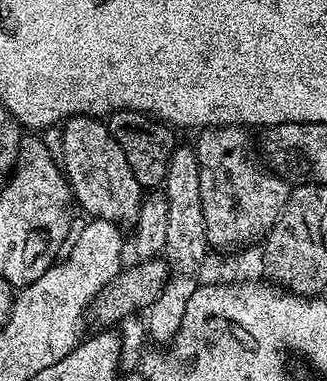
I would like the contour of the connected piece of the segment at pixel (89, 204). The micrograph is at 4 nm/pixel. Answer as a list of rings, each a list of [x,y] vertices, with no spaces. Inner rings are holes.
[[[74,116],[61,125],[60,131],[62,133],[60,163],[70,182],[70,191],[77,207],[79,204],[87,212],[87,217],[108,220],[119,226],[133,226],[137,223],[144,199],[144,189],[140,182],[136,182],[132,166],[128,166],[128,158],[124,158],[124,150],[120,150],[120,142],[112,138],[109,123],[96,116]]]

